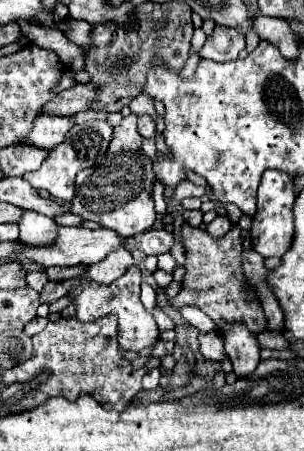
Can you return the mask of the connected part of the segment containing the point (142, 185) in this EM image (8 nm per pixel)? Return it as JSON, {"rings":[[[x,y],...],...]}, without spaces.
{"rings":[[[137,115],[123,117],[123,123],[115,127],[113,141],[101,165],[89,167],[77,175],[75,181],[75,197],[71,201],[71,213],[95,221],[101,227],[113,229],[123,237],[131,237],[137,233],[145,233],[155,223],[153,209],[153,183],[155,171],[153,163],[145,157],[141,143],[143,137],[137,131]]]}

